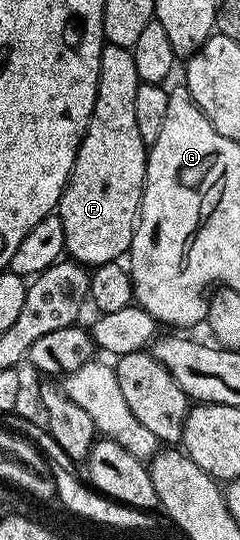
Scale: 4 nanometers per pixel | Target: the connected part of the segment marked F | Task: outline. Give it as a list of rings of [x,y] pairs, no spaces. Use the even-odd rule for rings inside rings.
[[[105,44],[100,53],[100,78],[96,88],[94,111],[80,141],[74,167],[70,171],[58,206],[64,232],[64,252],[71,260],[85,267],[120,261],[123,253],[125,256],[132,247],[132,236],[136,233],[136,223],[140,216],[140,200],[144,194],[148,166],[148,149],[142,135],[138,135],[138,123],[134,116],[134,95],[138,95],[140,84],[142,82],[138,79],[131,49]]]

